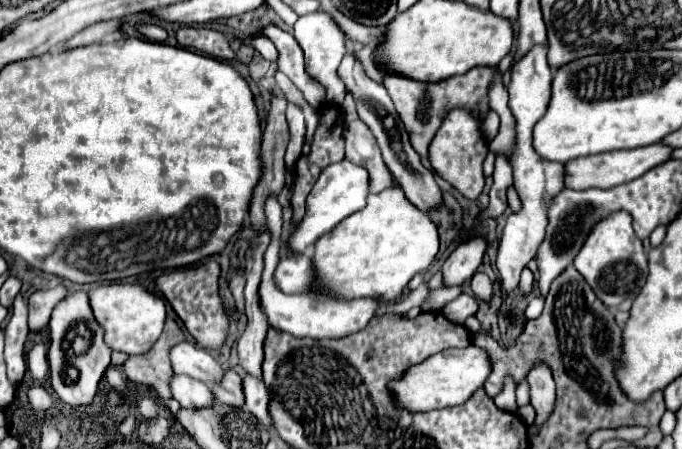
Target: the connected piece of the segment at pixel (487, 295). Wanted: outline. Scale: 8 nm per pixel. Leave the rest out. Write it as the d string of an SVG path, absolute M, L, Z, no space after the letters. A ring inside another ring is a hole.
M477 272L471 278L471 290L479 300L485 300L485 302L491 302L495 296L495 286L493 286L491 278L487 274L481 274L481 272Z

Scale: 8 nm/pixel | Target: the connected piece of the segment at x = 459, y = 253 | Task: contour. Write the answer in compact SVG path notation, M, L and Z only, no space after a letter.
M475 236L471 240L459 244L443 264L445 286L457 286L457 284L469 280L481 266L487 246L489 244L487 244L485 236Z

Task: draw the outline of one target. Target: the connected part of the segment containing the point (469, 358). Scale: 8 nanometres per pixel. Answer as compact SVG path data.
M473 344L466 348L449 348L427 358L417 366L411 366L405 372L405 378L393 382L391 390L393 396L401 400L401 404L405 404L407 410L429 412L429 410L459 406L467 402L475 394L475 390L483 388L491 370L493 370L493 362L487 350L481 350Z

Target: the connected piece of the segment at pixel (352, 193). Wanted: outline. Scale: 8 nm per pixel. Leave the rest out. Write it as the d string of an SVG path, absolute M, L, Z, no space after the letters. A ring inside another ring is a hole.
M347 158L341 160L341 162L337 162L337 164L327 166L321 172L321 176L319 176L317 184L313 186L311 194L307 196L307 214L301 220L301 224L295 228L295 232L293 232L291 240L289 240L291 248L297 254L305 252L303 254L307 254L312 260L314 254L313 242L317 242L317 238L321 238L323 234L327 234L329 230L333 230L349 214L353 214L353 212L357 212L357 210L361 210L361 208L367 206L369 186L371 186L369 172L363 166L359 166L359 164L355 164L355 162L347 160Z

